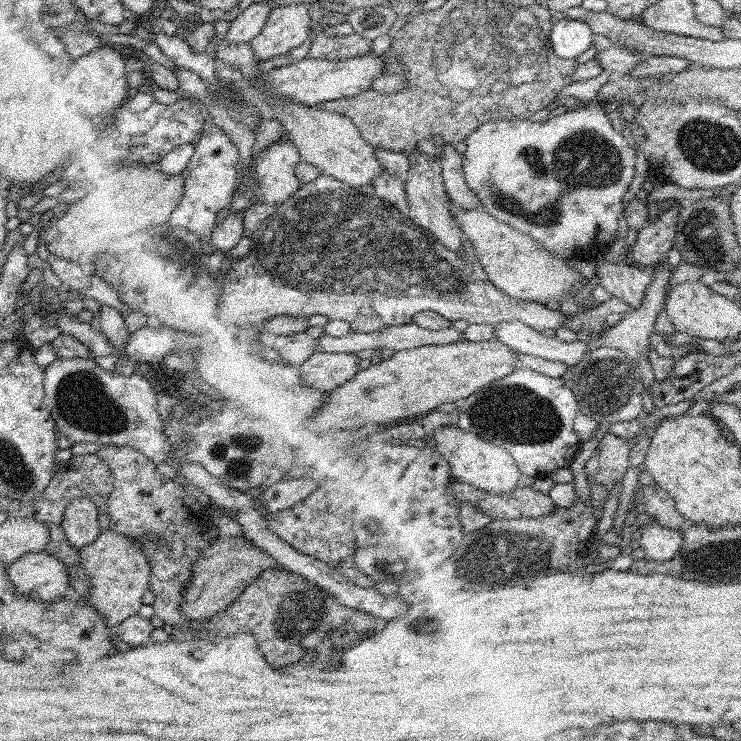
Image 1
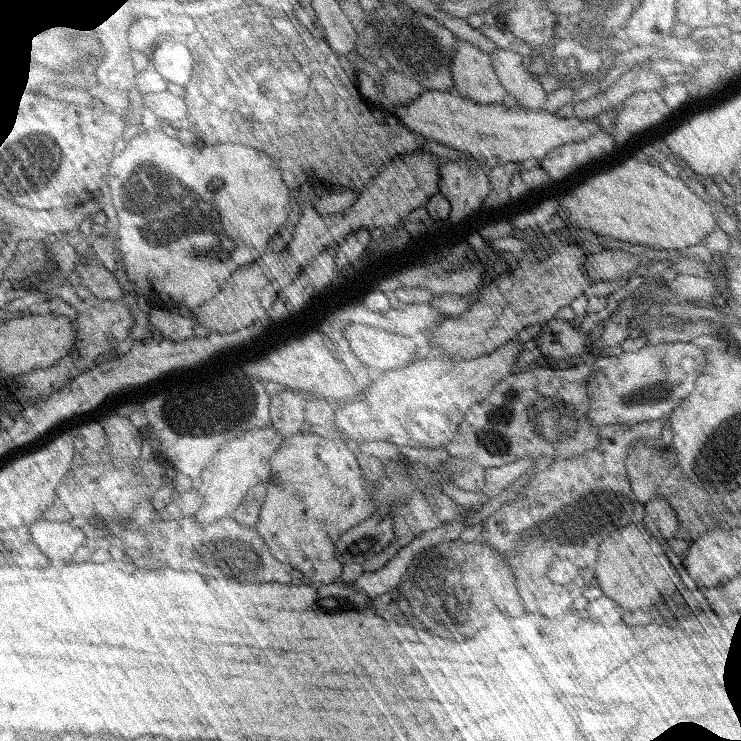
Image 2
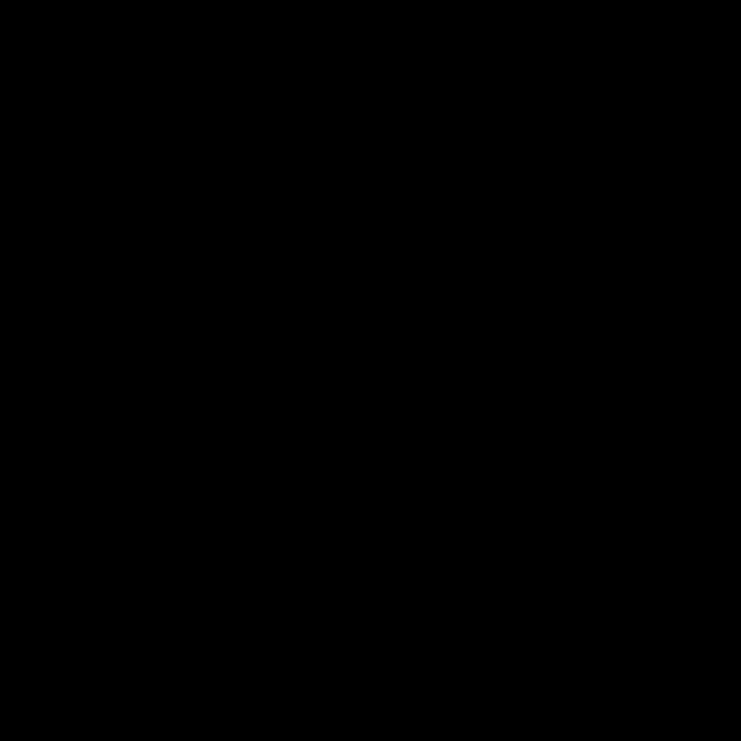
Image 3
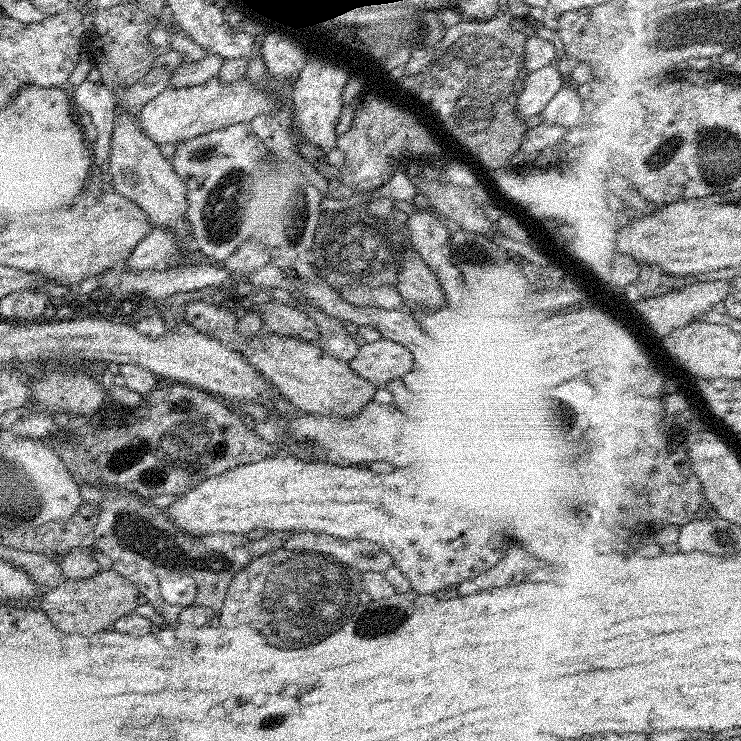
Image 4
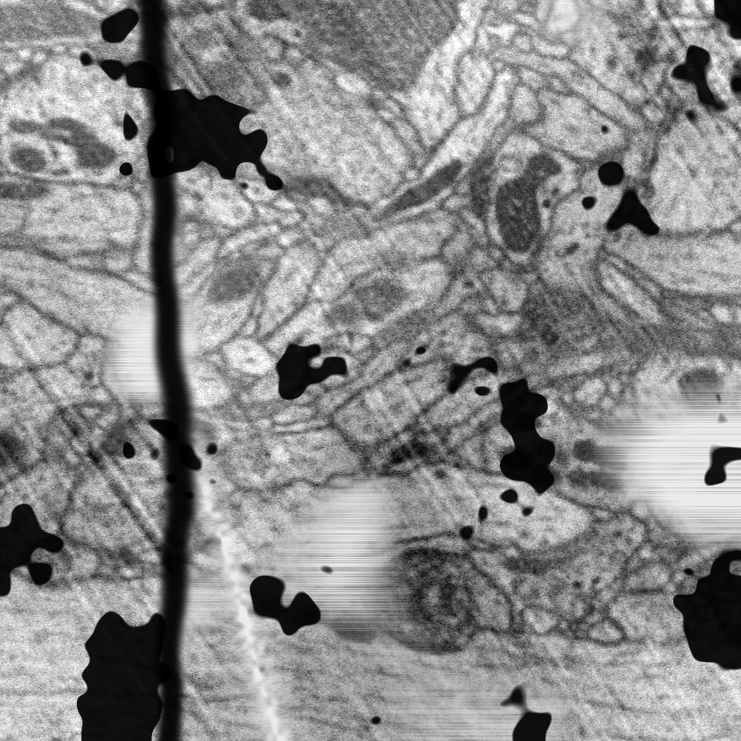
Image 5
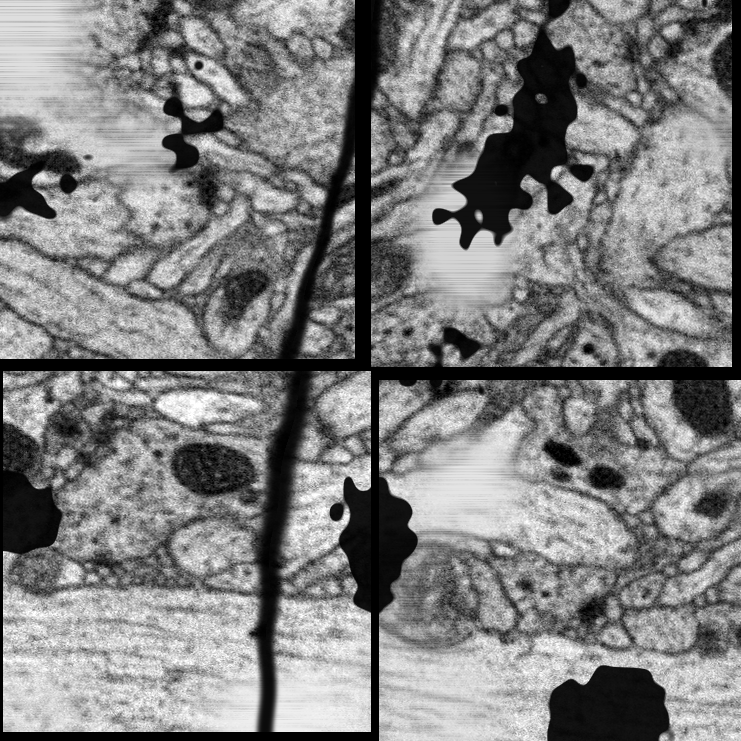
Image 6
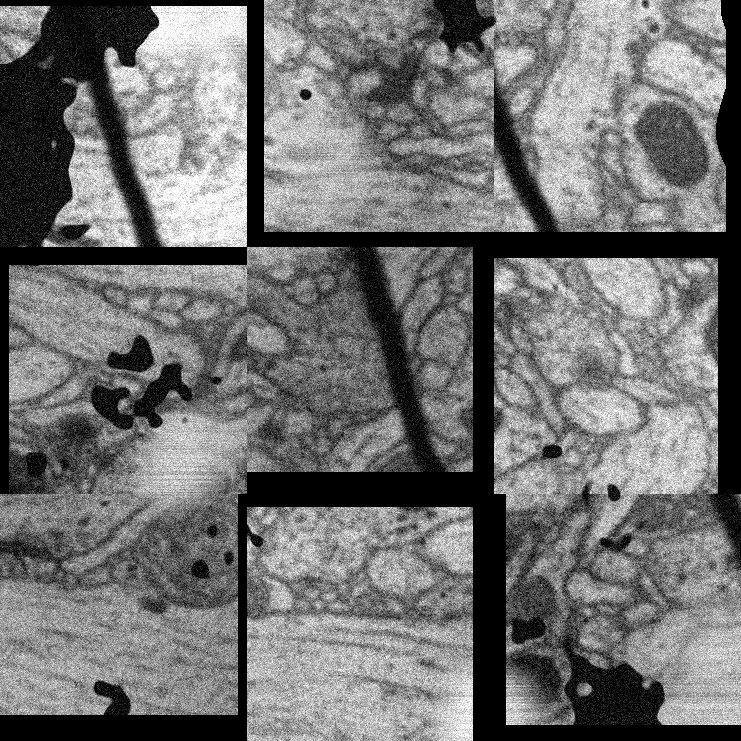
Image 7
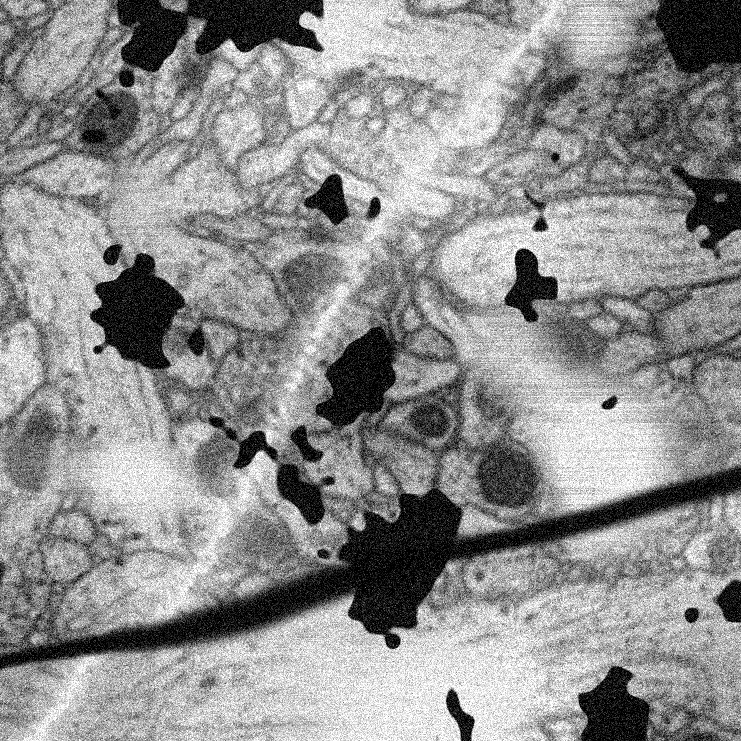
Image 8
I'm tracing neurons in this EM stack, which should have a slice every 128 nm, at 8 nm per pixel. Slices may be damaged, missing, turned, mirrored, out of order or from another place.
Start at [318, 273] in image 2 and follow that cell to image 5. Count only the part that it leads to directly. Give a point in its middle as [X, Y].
[214, 314]

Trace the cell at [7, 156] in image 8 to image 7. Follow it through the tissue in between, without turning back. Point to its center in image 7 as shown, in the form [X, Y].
[647, 393]

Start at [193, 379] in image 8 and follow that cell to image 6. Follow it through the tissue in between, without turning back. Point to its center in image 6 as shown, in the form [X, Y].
[500, 316]

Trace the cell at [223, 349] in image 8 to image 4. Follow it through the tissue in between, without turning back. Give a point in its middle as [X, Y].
[249, 256]

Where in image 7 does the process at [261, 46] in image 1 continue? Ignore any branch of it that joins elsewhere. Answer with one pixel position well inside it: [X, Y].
[443, 337]

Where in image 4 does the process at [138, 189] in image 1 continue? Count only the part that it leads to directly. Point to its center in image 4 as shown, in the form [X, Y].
[95, 234]

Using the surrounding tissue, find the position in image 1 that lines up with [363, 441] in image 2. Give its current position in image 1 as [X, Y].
[359, 454]

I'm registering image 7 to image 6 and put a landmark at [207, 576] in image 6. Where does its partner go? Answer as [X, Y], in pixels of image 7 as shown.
[417, 591]

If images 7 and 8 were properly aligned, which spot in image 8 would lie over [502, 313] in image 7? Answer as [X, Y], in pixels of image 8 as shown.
[190, 65]

